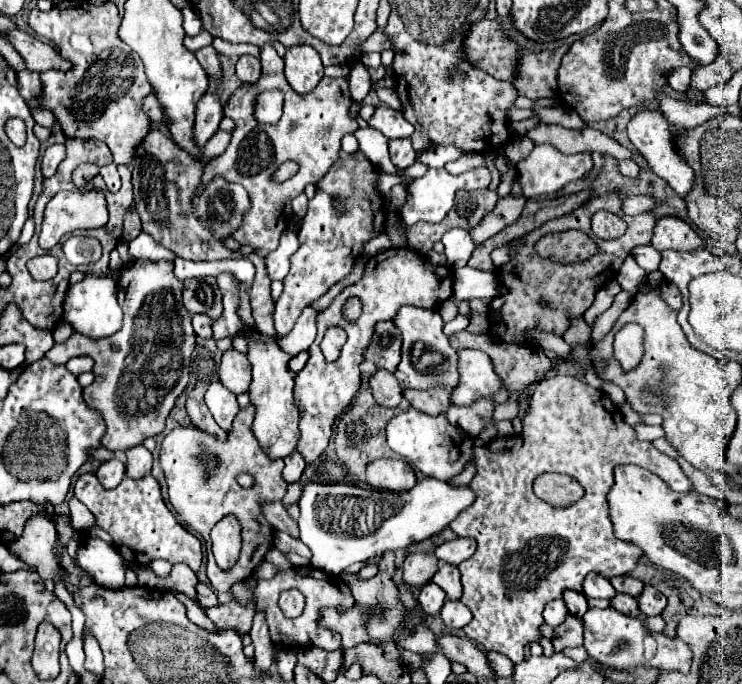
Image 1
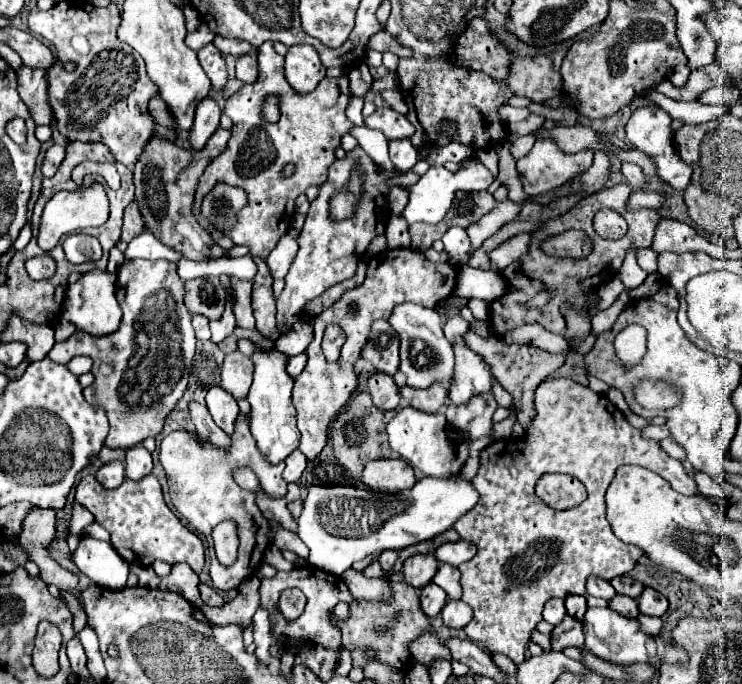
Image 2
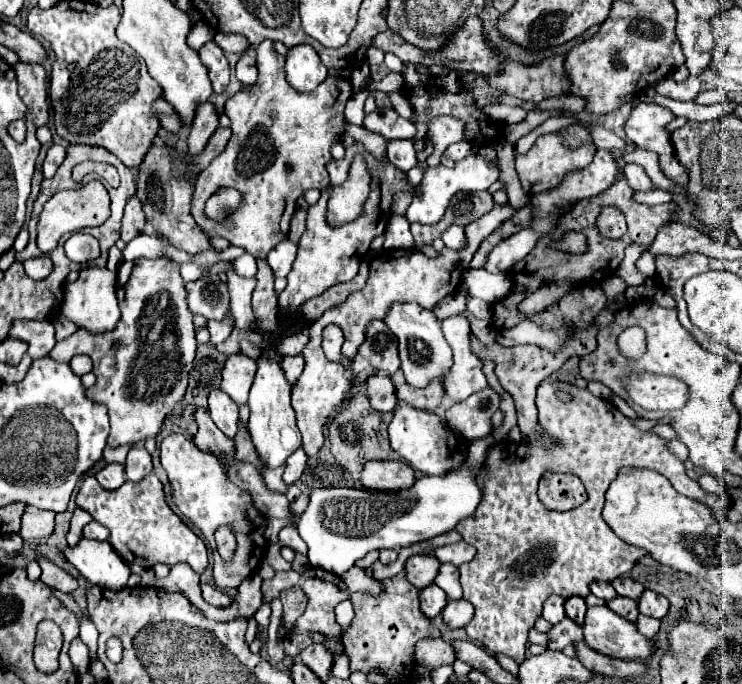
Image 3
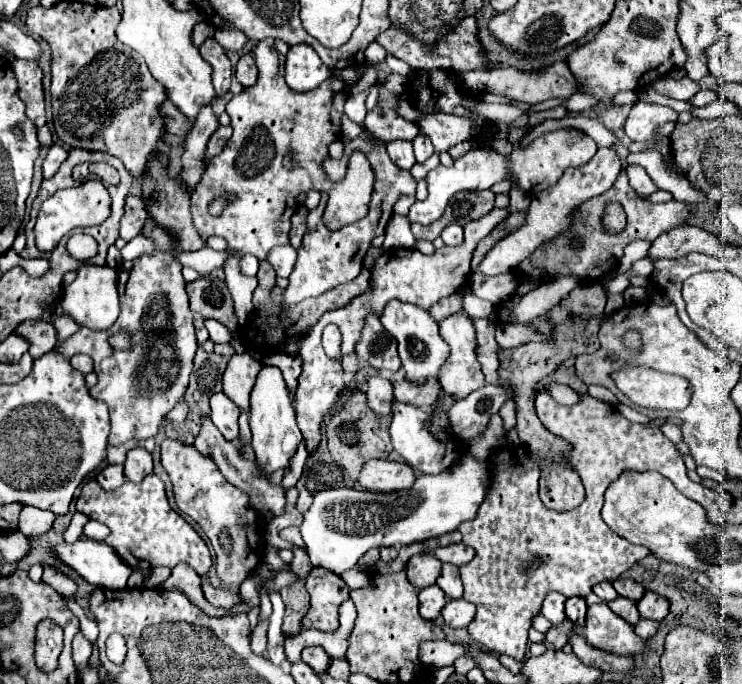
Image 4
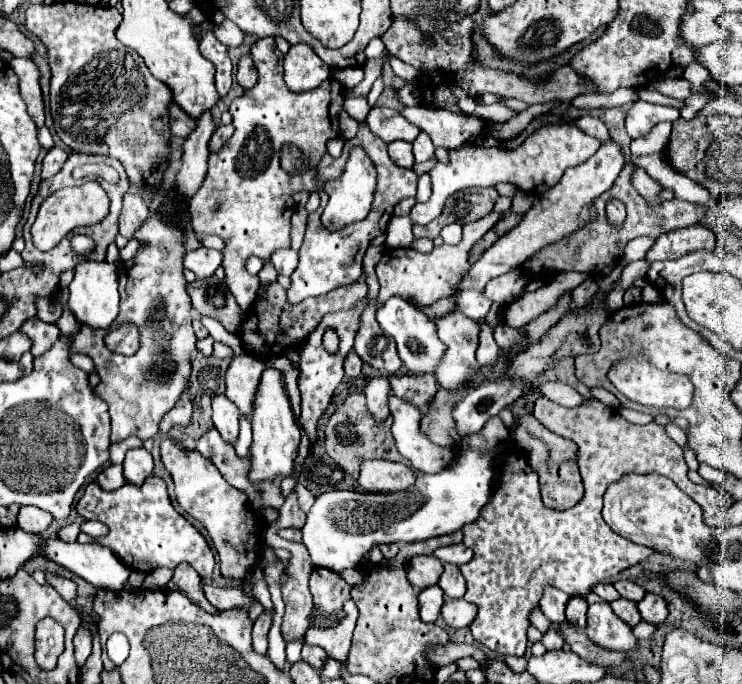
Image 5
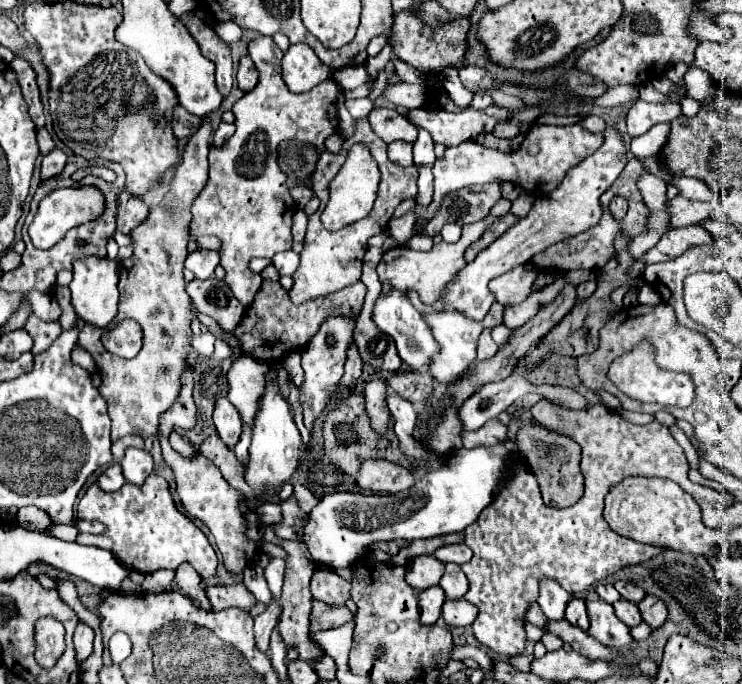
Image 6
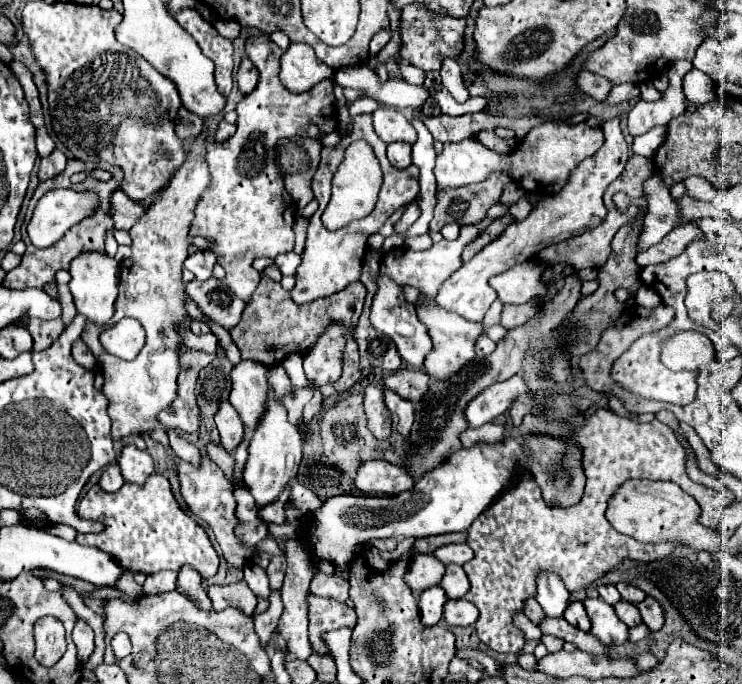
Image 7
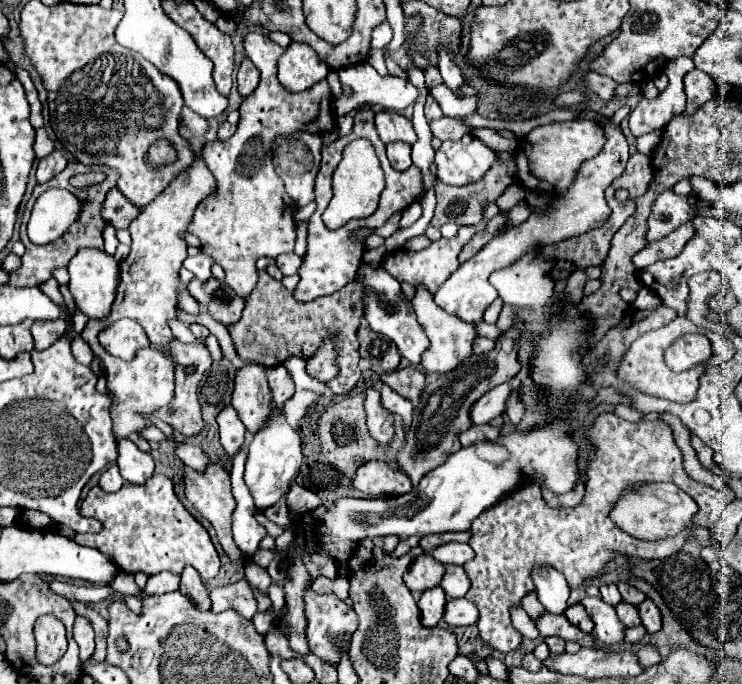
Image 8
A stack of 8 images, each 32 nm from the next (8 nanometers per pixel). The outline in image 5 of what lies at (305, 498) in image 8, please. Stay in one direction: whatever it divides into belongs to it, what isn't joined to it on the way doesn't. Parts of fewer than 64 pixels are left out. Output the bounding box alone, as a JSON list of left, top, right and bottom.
[294,484,316,510]

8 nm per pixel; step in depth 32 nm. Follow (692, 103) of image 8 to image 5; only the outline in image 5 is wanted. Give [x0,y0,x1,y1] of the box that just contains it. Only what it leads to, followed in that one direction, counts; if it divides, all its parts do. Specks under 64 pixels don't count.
[684,60,710,94]

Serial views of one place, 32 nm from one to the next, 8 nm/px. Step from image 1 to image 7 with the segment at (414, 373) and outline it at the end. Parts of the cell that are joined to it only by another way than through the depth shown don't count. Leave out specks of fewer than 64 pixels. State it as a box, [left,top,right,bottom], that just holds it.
[370,274,432,368]

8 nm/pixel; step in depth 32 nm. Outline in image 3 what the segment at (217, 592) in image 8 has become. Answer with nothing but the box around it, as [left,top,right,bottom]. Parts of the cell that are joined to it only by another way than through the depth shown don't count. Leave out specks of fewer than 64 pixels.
[202,584,234,606]

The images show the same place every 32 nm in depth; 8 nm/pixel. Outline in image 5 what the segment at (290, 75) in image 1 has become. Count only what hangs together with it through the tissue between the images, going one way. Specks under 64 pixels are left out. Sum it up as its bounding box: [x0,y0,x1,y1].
[284,44,330,92]

